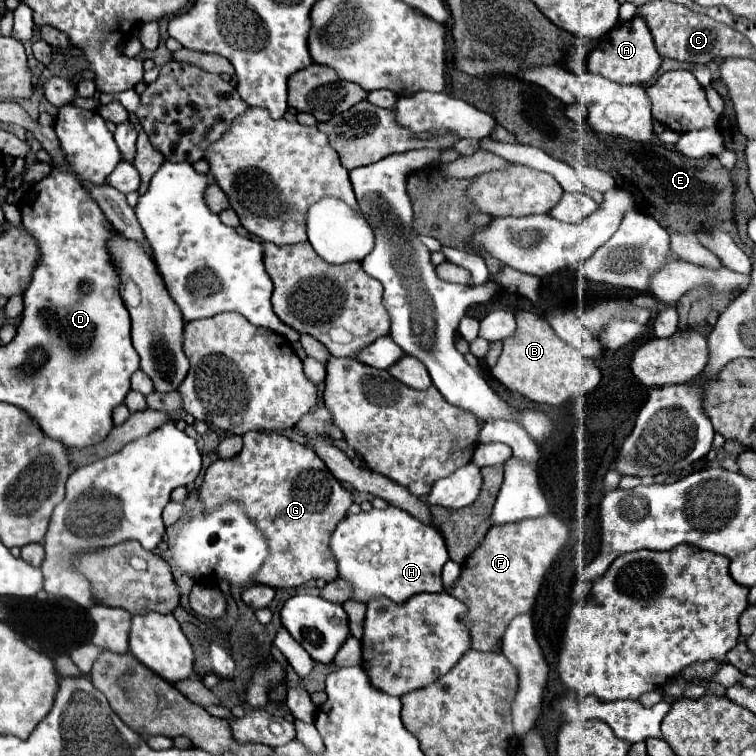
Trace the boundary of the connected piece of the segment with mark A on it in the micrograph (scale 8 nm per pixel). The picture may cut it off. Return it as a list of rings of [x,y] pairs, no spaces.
[[[634,17],[632,21],[618,23],[612,31],[608,31],[606,41],[596,47],[588,59],[588,71],[598,73],[610,81],[616,83],[646,83],[654,77],[654,73],[660,69],[662,57],[654,47],[652,33],[644,21],[644,17]]]

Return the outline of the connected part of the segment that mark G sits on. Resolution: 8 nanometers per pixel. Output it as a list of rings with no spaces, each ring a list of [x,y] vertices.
[[[250,431],[244,435],[244,447],[236,457],[218,459],[206,469],[198,497],[206,509],[216,509],[222,501],[238,501],[258,529],[266,533],[270,557],[254,575],[256,583],[286,589],[310,579],[332,581],[338,577],[330,553],[330,535],[346,517],[354,497],[326,471],[324,461],[310,447],[278,433]]]

